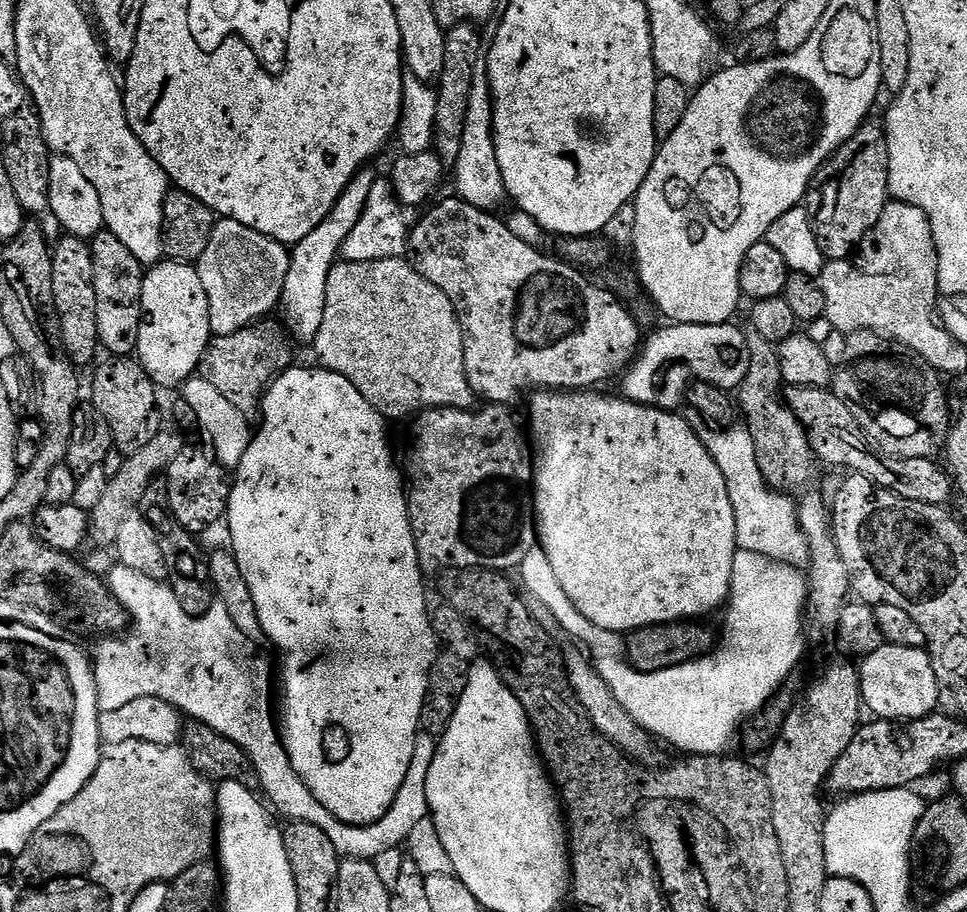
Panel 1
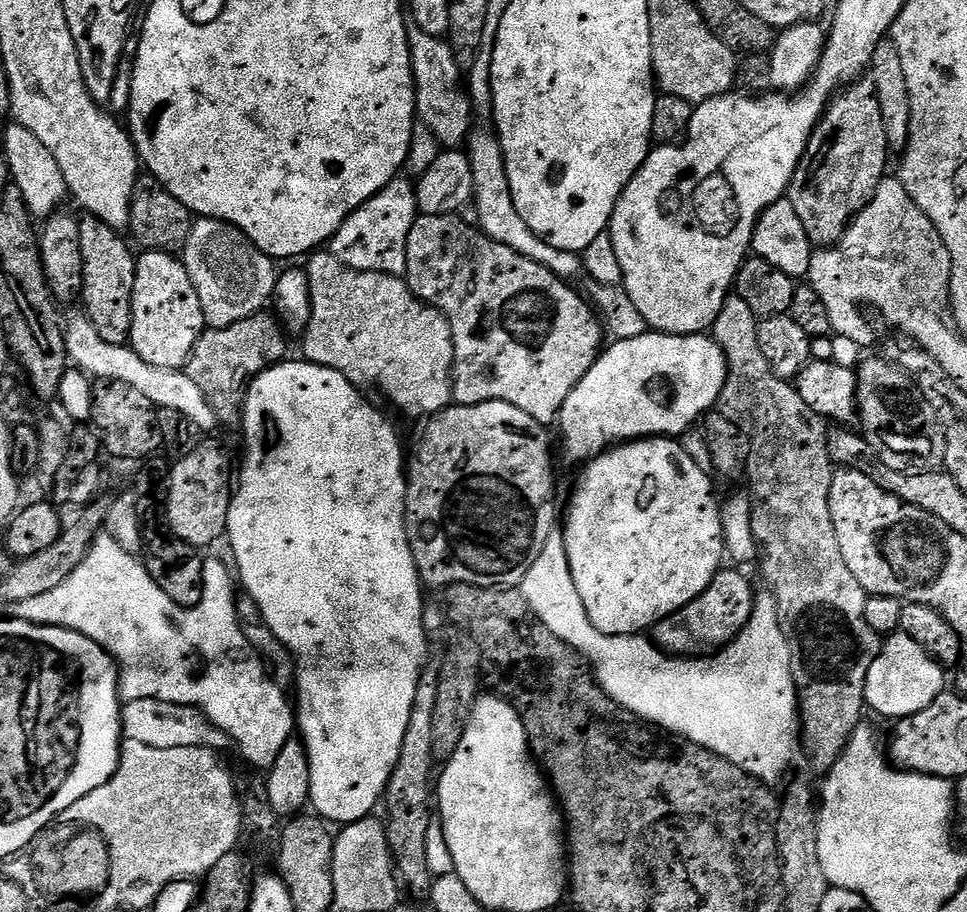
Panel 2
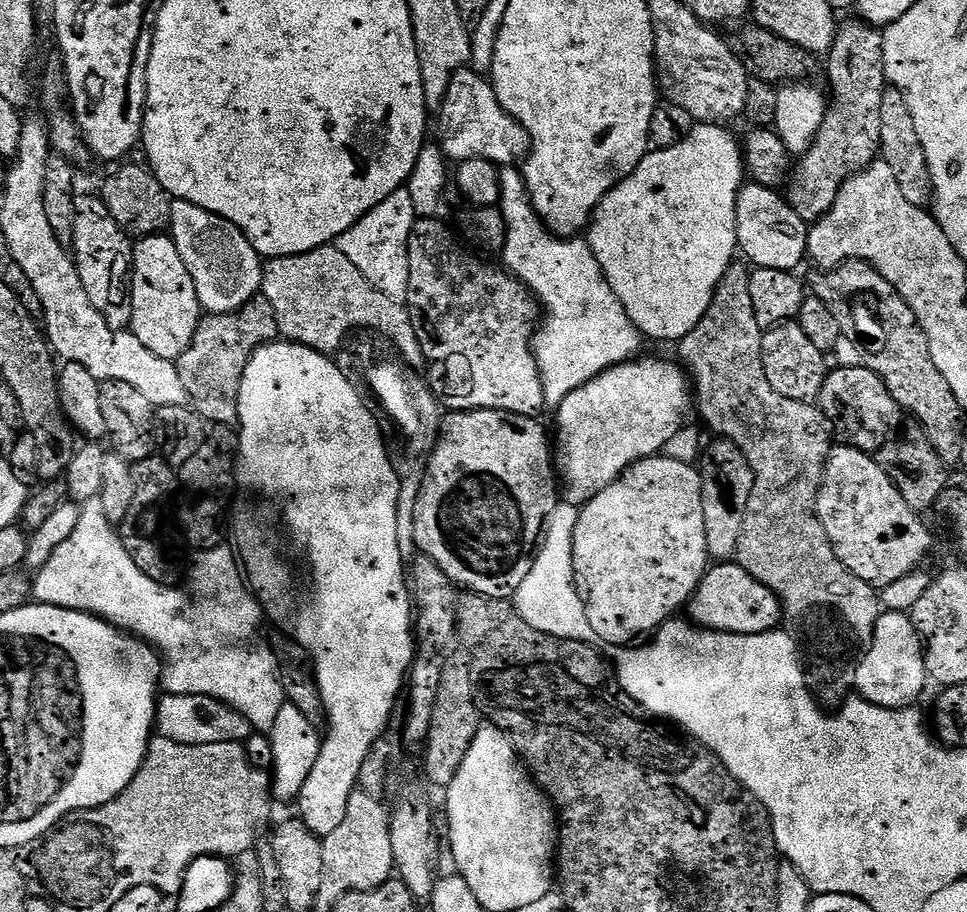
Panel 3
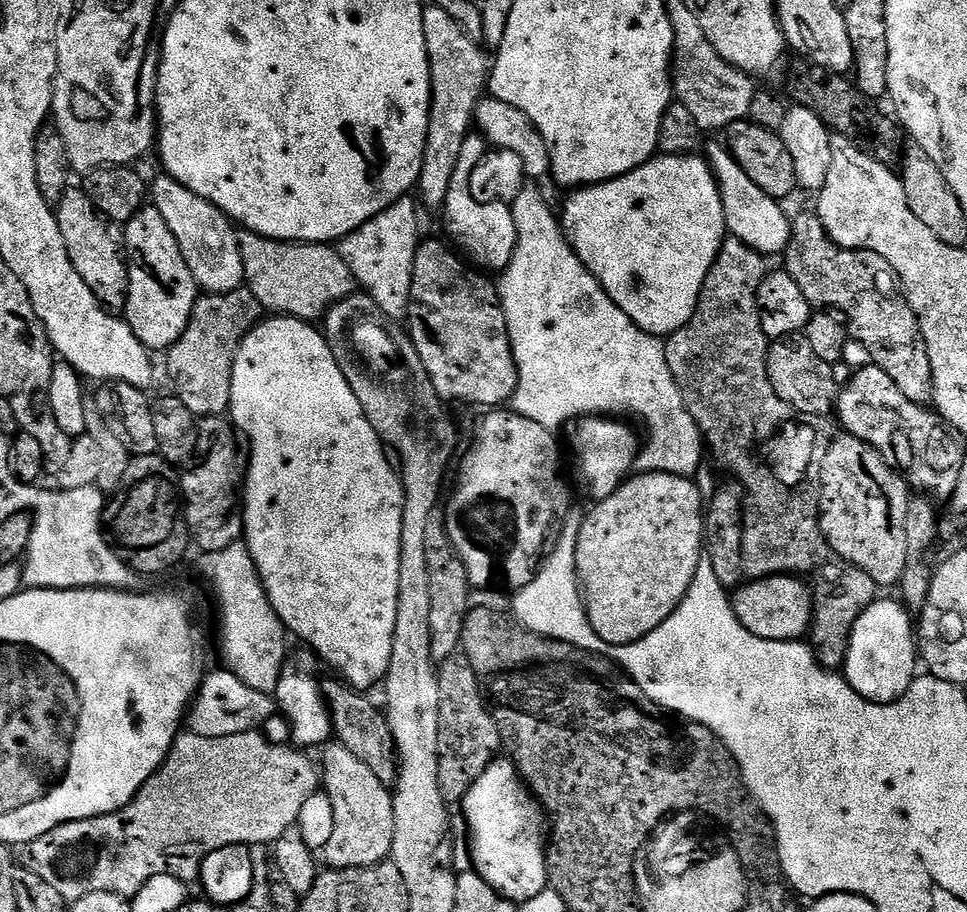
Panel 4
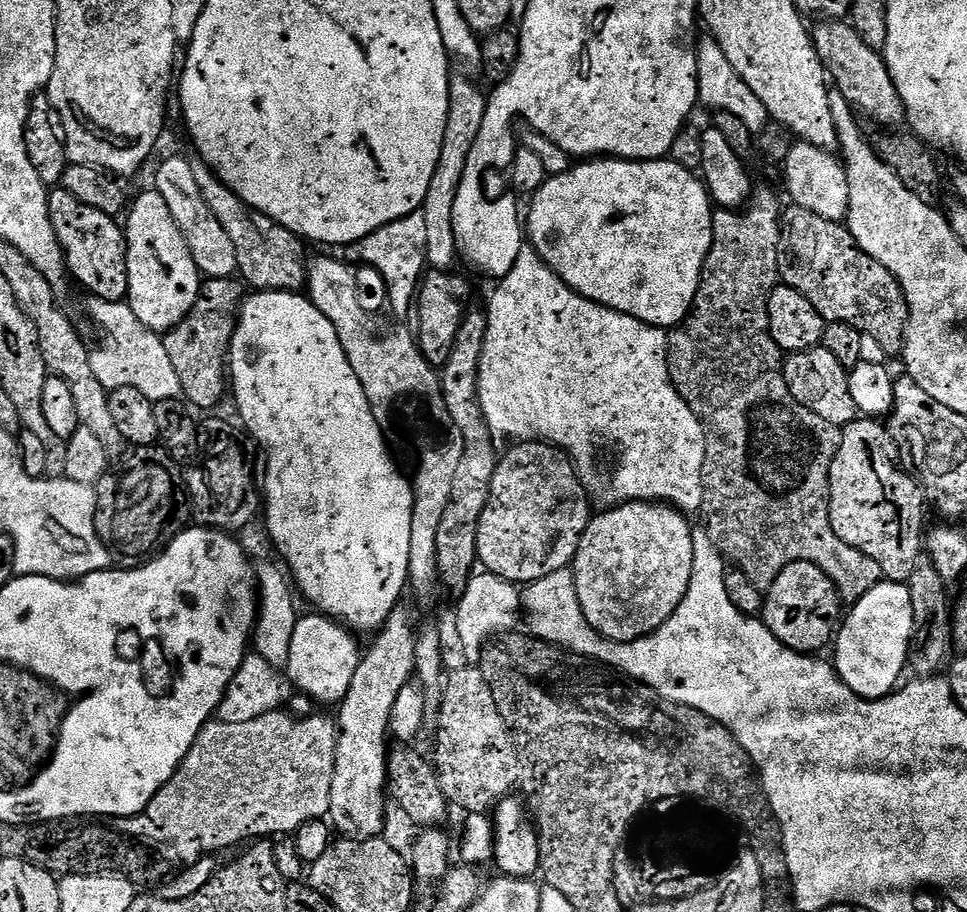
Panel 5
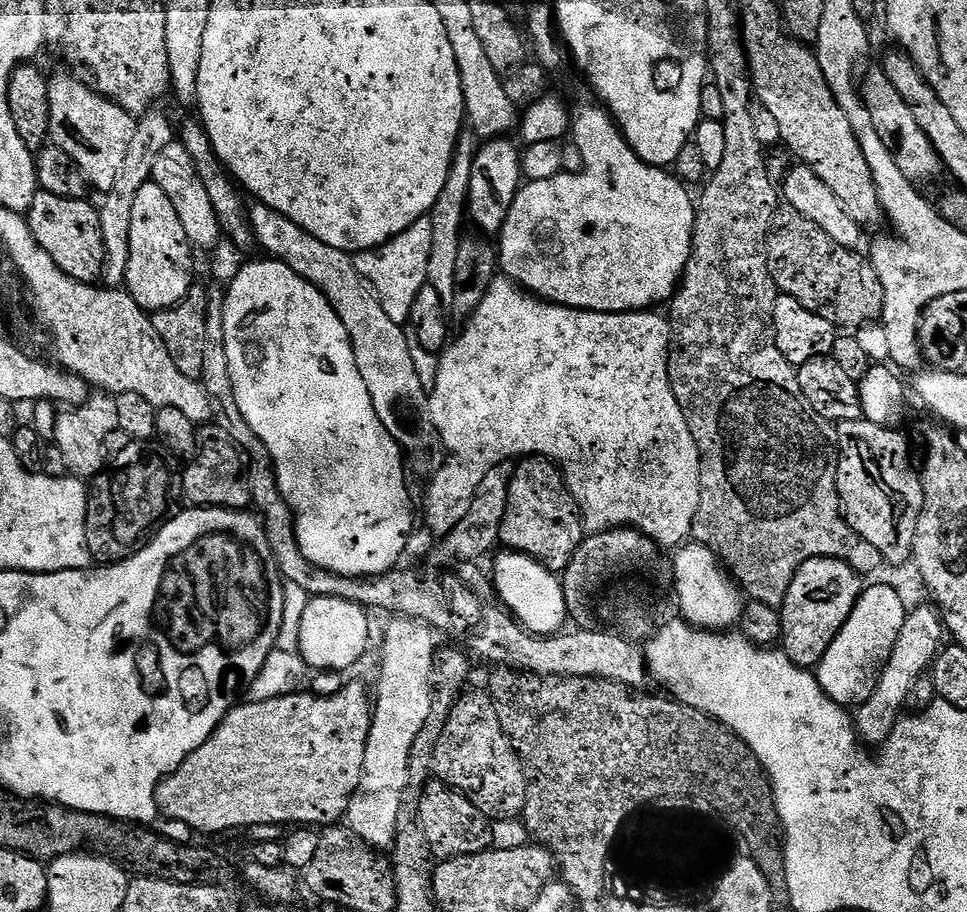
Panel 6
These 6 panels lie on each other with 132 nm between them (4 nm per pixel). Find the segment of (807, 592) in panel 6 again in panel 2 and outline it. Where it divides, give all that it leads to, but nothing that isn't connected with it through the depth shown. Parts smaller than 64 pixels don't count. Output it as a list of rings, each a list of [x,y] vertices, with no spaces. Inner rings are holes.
[[[721,570],[694,602],[656,623],[654,643],[661,652],[673,658],[707,658],[728,647],[740,635],[748,625],[753,607],[751,582],[740,572]]]

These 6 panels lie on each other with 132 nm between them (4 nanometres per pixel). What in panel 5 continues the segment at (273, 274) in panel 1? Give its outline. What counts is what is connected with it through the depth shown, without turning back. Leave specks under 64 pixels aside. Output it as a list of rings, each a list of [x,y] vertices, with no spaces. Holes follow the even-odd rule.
[[[172,156],[160,164],[156,172],[155,191],[160,192],[170,214],[172,221],[178,226],[184,242],[188,247],[198,269],[205,277],[214,279],[226,279],[236,272],[236,255],[234,246],[230,243],[226,230],[222,230],[218,218],[206,206],[206,202],[200,197],[198,186],[192,177],[193,165],[187,164],[180,156]]]

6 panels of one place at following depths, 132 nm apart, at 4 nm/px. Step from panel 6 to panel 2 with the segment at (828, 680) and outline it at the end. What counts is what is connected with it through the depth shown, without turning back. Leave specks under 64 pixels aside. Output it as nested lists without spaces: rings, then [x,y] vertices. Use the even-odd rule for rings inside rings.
[[[909,634],[889,635],[868,666],[862,685],[865,705],[871,711],[873,708],[878,715],[891,718],[918,714],[945,691],[944,672],[942,665],[921,646],[916,637]]]

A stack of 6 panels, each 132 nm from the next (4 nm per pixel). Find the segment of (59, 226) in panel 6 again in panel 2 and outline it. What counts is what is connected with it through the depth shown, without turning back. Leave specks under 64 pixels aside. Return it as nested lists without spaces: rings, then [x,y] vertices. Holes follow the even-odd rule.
[[[85,215],[80,220],[80,245],[84,263],[82,301],[84,300],[85,306],[88,307],[86,315],[103,340],[111,344],[127,345],[132,334],[132,291],[136,277],[137,257],[132,256],[131,250],[128,249],[129,241],[127,239],[124,241],[120,236],[123,235],[117,229],[106,226],[106,222],[102,222],[97,216]]]

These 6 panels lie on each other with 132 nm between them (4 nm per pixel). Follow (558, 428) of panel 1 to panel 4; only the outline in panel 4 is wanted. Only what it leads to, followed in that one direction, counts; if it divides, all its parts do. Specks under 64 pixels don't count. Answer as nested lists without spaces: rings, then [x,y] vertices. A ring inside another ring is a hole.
[[[640,472],[625,479],[620,488],[614,490],[614,494],[610,494],[610,498],[599,501],[593,507],[596,509],[585,515],[584,525],[578,534],[578,546],[576,547],[576,575],[582,589],[583,599],[586,601],[590,626],[605,645],[624,644],[624,646],[631,646],[634,642],[638,642],[643,636],[650,634],[650,630],[662,626],[662,622],[666,622],[666,618],[670,618],[670,614],[674,614],[674,610],[680,605],[682,598],[686,598],[686,590],[690,590],[690,582],[694,582],[694,570],[698,570],[698,562],[706,548],[704,512],[702,511],[702,500],[700,504],[700,492],[696,489],[696,482],[695,479],[687,476],[675,476],[665,472]]]

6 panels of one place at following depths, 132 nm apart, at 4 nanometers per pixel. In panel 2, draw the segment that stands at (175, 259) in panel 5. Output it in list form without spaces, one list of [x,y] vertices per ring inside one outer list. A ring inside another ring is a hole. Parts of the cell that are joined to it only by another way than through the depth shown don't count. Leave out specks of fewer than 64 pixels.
[[[148,250],[143,255],[136,261],[130,346],[138,358],[142,358],[142,362],[150,362],[150,366],[183,369],[206,328],[198,294],[183,259],[171,252]]]

